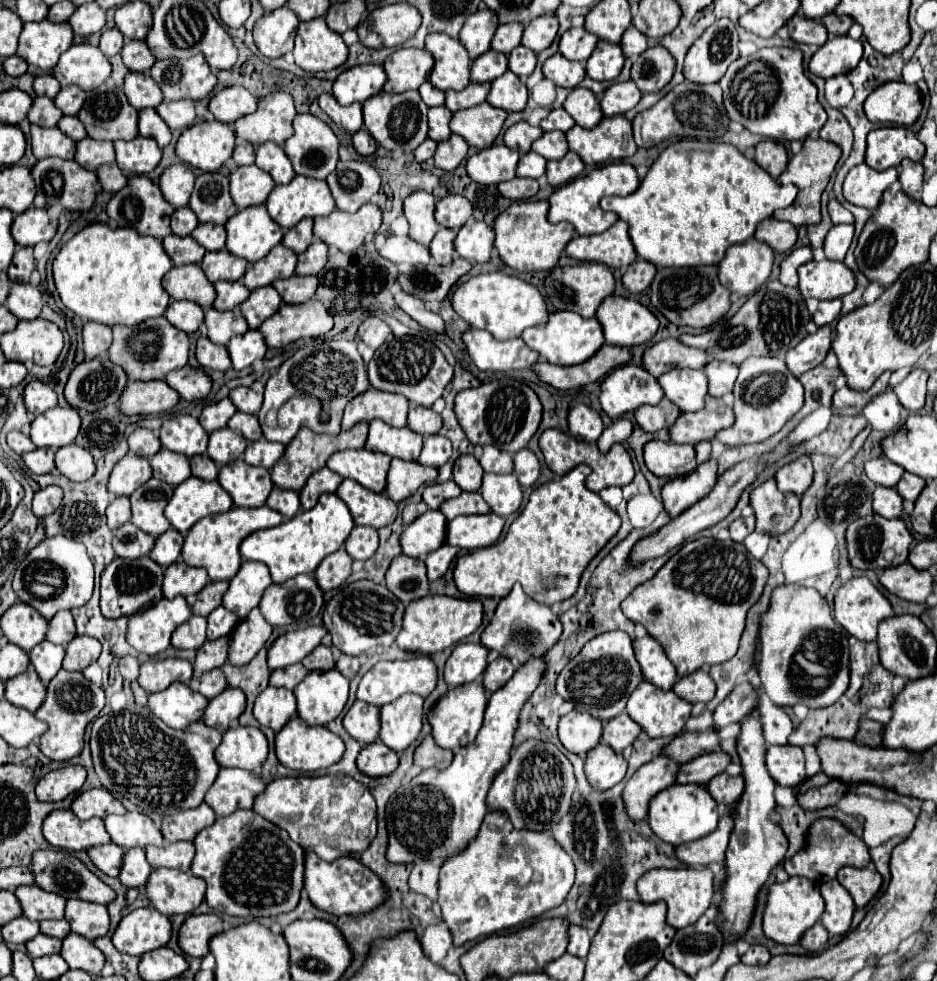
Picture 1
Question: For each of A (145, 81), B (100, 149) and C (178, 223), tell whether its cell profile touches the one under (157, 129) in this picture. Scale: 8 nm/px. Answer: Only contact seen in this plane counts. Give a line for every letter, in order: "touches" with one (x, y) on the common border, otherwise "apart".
A: touches (146, 108)
B: apart
C: apart

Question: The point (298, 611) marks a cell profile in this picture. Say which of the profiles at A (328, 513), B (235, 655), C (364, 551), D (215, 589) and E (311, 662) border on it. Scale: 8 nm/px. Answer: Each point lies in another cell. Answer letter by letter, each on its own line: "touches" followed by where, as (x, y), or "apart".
A: touches (292, 578)
B: touches (264, 618)
C: apart
D: apart
E: apart

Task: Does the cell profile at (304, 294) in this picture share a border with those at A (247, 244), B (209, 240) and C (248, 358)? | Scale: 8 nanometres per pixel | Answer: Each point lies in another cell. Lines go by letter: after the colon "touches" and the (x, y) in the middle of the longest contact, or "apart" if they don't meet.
A: apart
B: apart
C: apart

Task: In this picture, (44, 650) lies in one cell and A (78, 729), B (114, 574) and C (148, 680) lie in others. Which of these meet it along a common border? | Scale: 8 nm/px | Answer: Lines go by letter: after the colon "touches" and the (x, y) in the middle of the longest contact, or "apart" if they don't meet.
A: touches (54, 676)
B: apart
C: apart

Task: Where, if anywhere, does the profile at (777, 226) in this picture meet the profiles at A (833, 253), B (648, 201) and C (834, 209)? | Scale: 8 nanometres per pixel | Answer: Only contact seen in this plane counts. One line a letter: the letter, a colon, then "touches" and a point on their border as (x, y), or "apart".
A: apart
B: touches (759, 223)
C: apart

